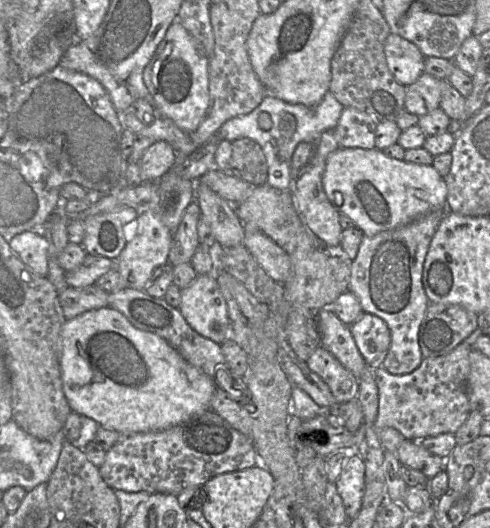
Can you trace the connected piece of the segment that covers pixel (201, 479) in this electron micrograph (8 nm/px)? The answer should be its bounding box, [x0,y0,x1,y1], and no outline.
[98,409,259,497]

